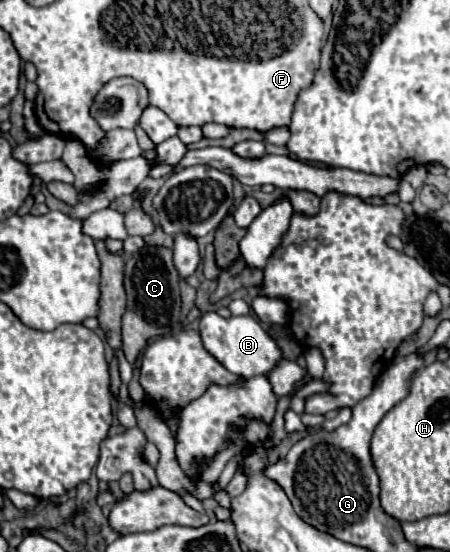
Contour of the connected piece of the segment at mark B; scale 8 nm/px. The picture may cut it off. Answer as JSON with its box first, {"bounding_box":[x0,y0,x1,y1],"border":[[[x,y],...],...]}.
{"bounding_box":[200,311,282,379],"border":[[[208,311],[200,317],[200,337],[212,357],[216,357],[232,373],[238,373],[246,379],[268,373],[282,359],[282,353],[272,341],[272,337],[260,327],[260,323],[252,315],[224,319],[218,313]]]}

